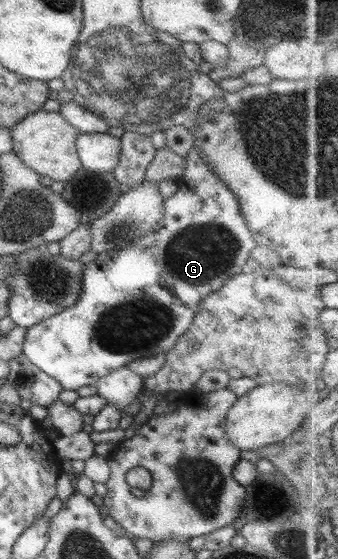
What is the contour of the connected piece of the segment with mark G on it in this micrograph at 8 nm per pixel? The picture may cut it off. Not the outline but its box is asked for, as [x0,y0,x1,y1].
[23,147,256,391]

